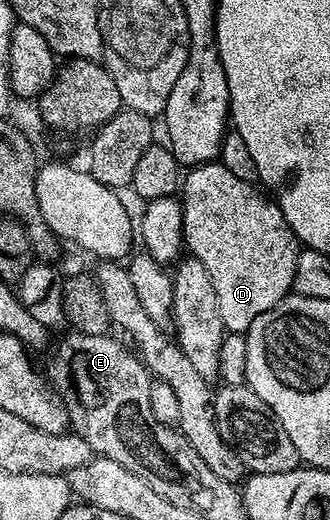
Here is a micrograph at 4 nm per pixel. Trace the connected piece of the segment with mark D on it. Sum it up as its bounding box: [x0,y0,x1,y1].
[179,163,299,333]

